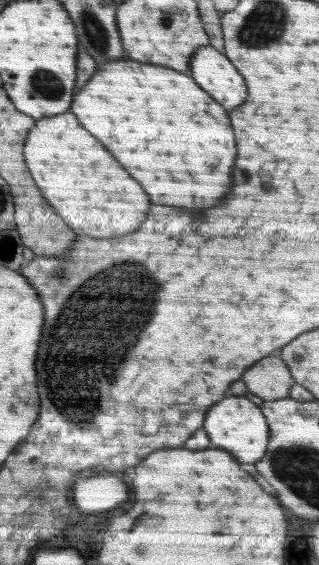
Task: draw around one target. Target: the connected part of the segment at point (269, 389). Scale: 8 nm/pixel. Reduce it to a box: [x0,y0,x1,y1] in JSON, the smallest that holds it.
[243,351,294,401]

